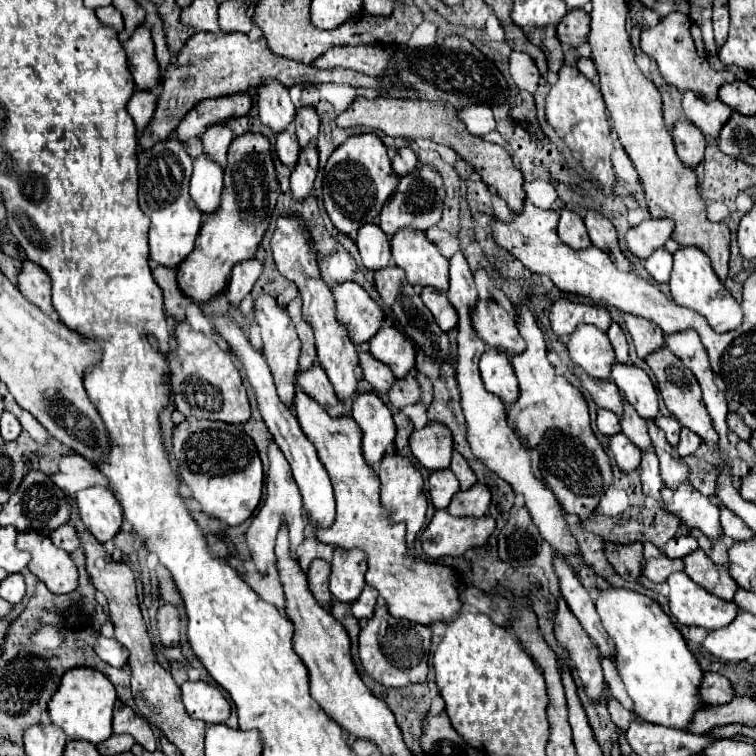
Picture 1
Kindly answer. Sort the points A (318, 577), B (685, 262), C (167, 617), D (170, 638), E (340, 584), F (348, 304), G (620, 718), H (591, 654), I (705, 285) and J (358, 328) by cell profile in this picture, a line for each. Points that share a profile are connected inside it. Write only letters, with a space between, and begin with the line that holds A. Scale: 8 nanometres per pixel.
A
B I
C D
E
F J
G
H

